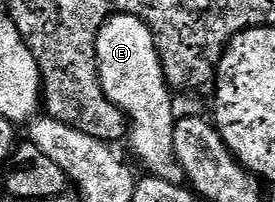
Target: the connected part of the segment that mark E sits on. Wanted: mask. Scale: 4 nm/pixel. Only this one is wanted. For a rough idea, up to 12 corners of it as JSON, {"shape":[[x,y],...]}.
{"shape":[[151,29],[95,35],[103,96],[148,174],[182,186],[173,103]]}

